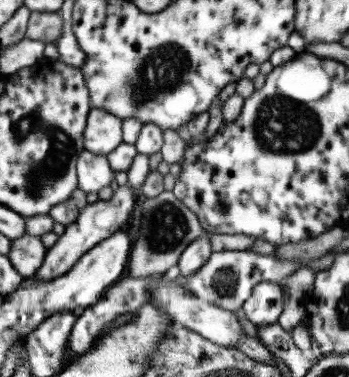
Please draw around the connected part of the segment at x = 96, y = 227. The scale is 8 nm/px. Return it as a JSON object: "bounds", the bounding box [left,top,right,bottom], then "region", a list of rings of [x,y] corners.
{"bounds":[34,183,135,279],"region":[[[126,183],[124,187],[117,187],[108,201],[99,201],[87,204],[78,212],[75,222],[65,226],[65,230],[59,238],[46,249],[46,255],[41,266],[34,272],[34,279],[53,279],[65,272],[81,258],[91,247],[94,247],[101,240],[110,237],[115,231],[124,228],[129,222],[134,202],[135,194],[133,188]]]}

